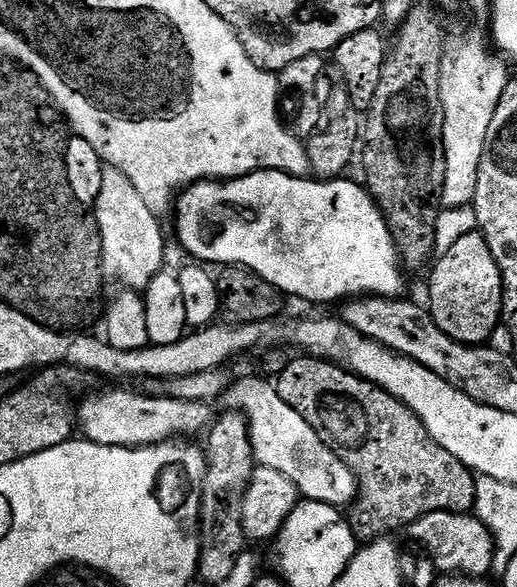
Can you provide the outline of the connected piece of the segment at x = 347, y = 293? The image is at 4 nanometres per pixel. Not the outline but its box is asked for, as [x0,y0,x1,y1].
[173,169,403,305]

